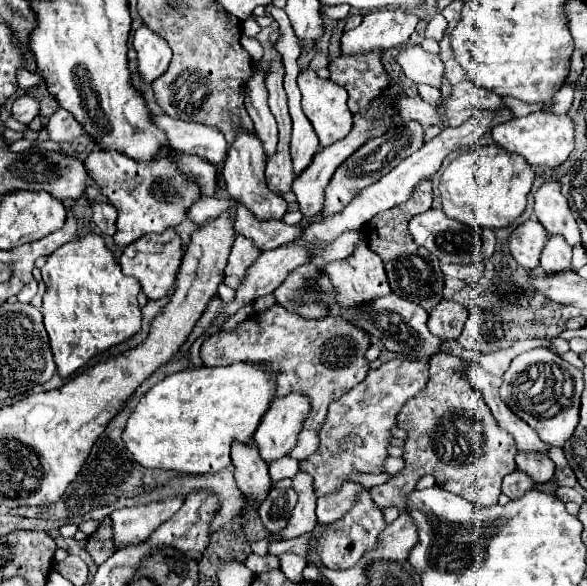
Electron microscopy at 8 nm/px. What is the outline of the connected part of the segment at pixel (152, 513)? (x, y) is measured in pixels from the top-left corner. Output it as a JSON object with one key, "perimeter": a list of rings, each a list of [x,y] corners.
{"perimeter":[[[171,496],[161,502],[119,508],[111,514],[117,546],[139,544],[147,540],[163,522],[167,522],[185,502],[185,496]]]}

